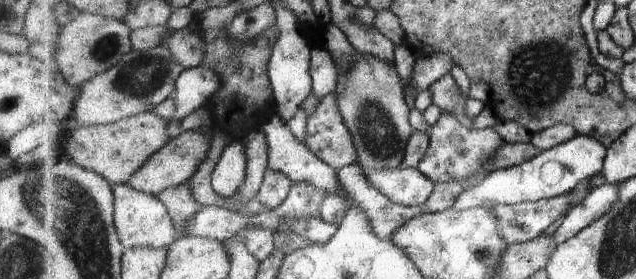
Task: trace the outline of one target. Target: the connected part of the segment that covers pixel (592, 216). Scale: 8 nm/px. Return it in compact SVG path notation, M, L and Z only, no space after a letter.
M604 183L600 188L592 190L581 203L577 204L565 216L557 230L552 234L553 244L558 248L568 239L576 236L589 224L604 216L619 199L619 186Z

